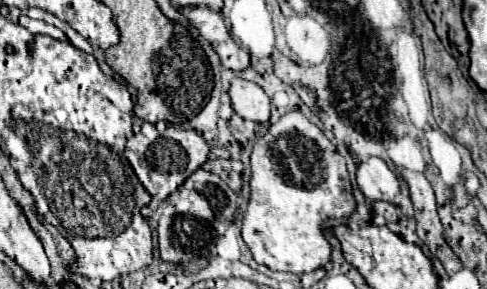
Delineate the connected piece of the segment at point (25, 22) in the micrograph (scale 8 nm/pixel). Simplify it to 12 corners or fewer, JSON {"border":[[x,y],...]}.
{"border":[[19,17],[19,23],[33,35],[45,33],[53,39],[67,41],[67,35],[47,25],[45,21],[35,21],[29,17]]}

